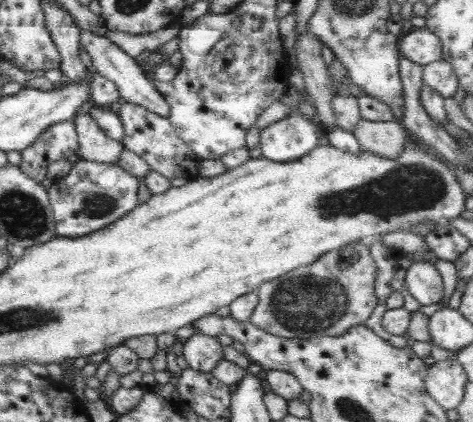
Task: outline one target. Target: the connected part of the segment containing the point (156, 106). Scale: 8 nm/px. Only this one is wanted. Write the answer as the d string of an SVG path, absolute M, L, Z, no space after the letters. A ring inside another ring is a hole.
M82 28L81 36L84 48L92 57L96 72L104 74L107 78L116 82L125 101L147 106L151 111L159 113L161 116L171 116L172 107L167 101L167 97L162 94L155 82L149 80L144 68L134 56L131 56L108 36L102 36L85 28Z

